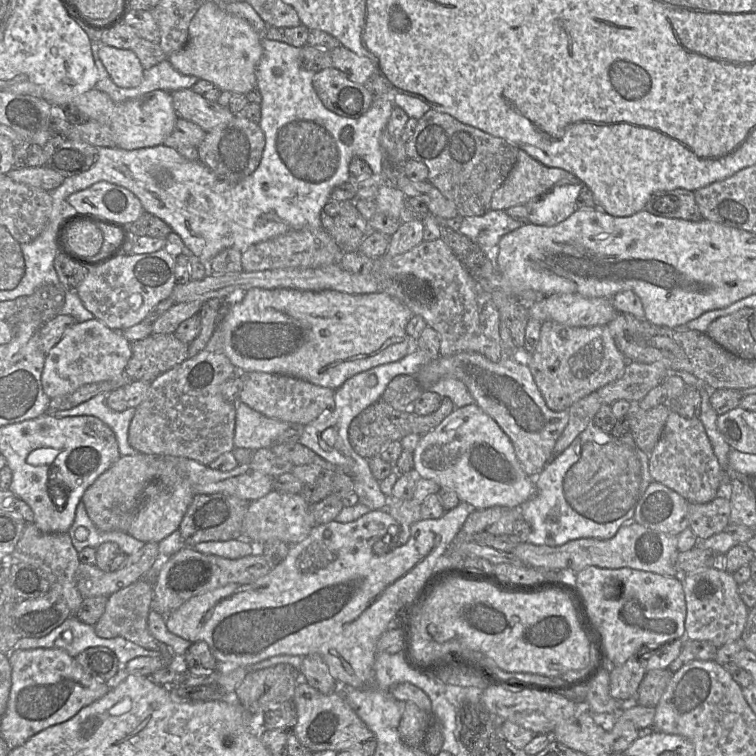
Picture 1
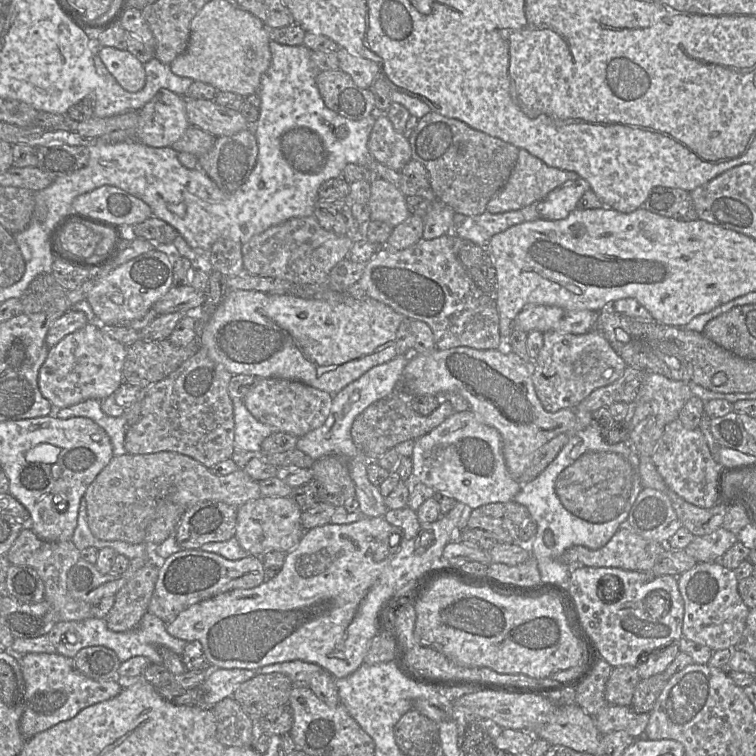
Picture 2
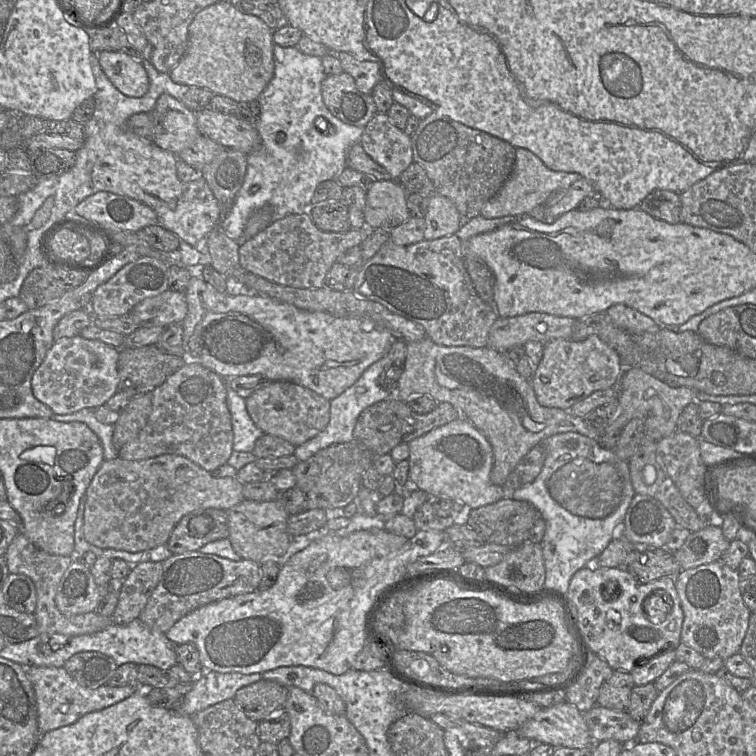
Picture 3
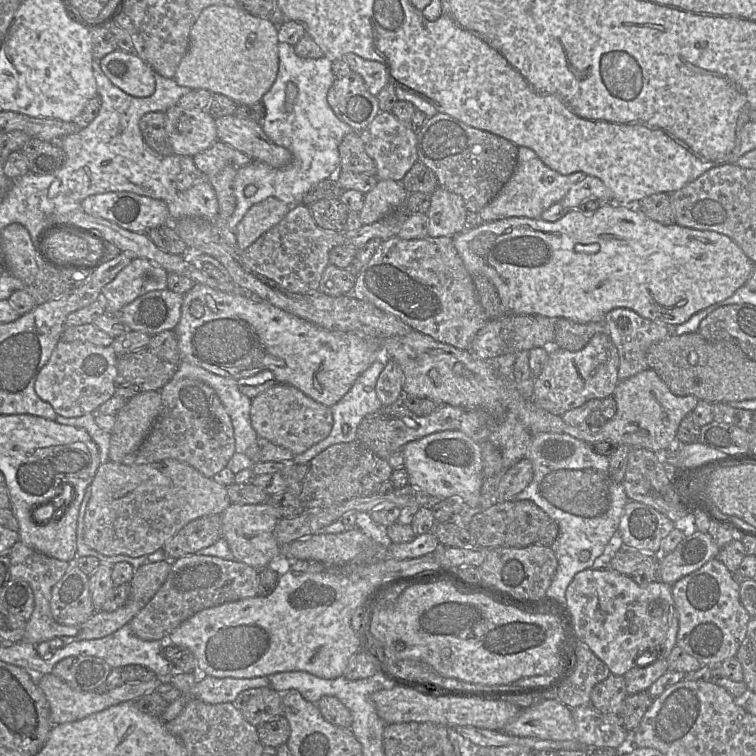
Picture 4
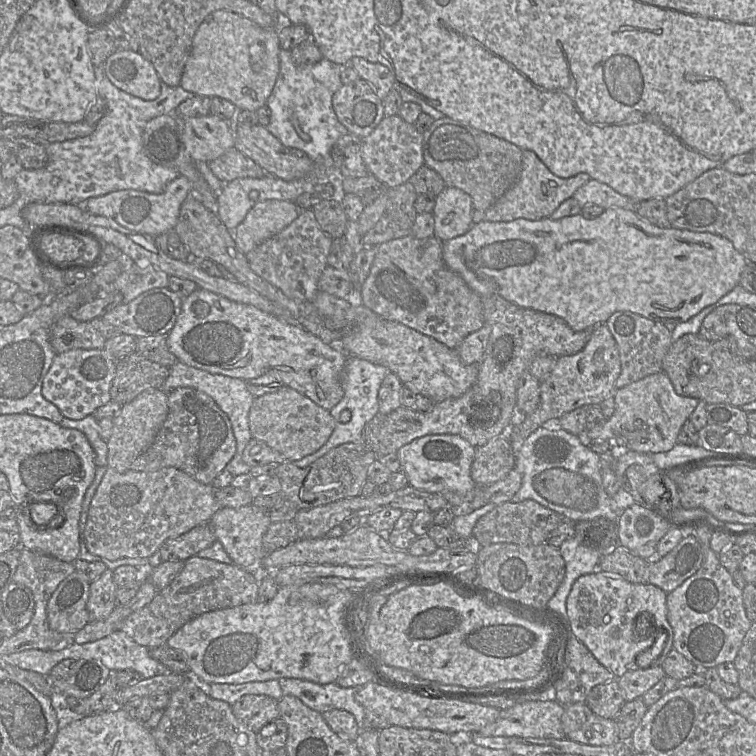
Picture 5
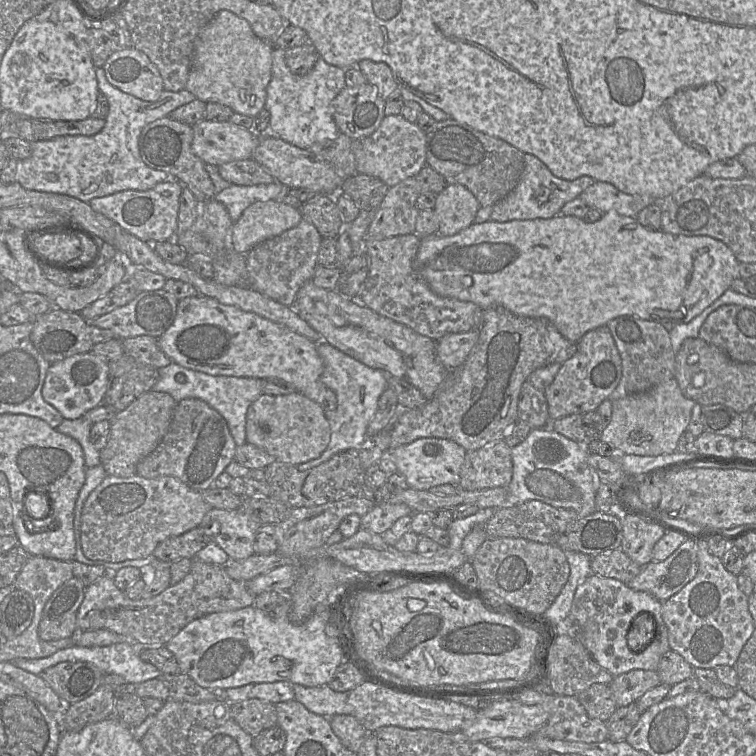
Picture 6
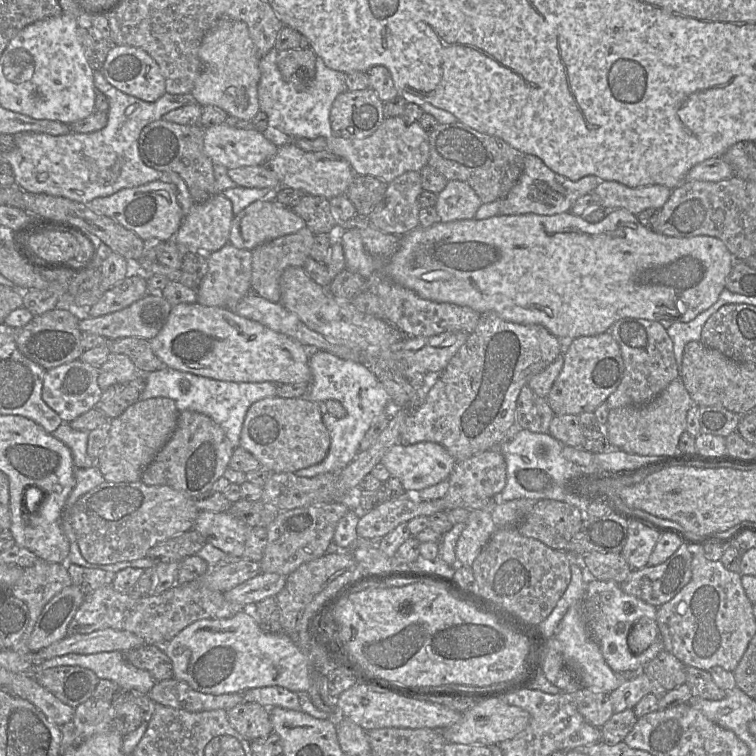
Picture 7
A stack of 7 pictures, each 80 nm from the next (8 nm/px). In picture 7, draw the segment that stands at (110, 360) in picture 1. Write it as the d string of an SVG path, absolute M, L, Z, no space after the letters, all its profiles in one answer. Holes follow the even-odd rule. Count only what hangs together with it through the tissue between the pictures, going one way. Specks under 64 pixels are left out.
M80 359L58 367L48 369L43 382L43 401L65 422L71 422L94 408L101 398L103 390L98 385L99 368Z

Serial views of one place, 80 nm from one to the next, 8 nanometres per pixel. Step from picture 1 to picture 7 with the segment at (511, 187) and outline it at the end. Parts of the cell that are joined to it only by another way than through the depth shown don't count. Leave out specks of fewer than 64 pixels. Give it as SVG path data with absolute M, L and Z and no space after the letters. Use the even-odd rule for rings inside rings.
M525 154L524 169L515 186L500 203L499 215L551 216L569 212L578 198L593 192L600 182L602 181L595 176L585 176L578 181L570 181L553 172L537 156Z

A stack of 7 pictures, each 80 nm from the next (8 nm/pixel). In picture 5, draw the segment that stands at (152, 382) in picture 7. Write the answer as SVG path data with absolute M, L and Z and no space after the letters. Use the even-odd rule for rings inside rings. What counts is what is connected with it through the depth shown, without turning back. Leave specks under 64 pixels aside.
M178 360L176 364L170 367L169 376L163 383L161 390L169 394L171 391L180 387L198 389L209 395L216 402L231 422L233 434L236 439L236 454L241 454L253 438L249 427L249 412L255 397L247 390L246 381L222 374L212 374Z

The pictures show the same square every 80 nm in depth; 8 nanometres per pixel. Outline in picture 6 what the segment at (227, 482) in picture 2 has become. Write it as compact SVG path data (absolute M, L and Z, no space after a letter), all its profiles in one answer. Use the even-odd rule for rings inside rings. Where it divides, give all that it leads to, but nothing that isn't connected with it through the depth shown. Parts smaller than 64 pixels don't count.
M137 474L125 478L107 475L84 503L81 514L81 548L90 560L118 563L146 558L164 540L198 527L211 509L210 504L203 499L202 492L192 490L173 476L147 479Z

